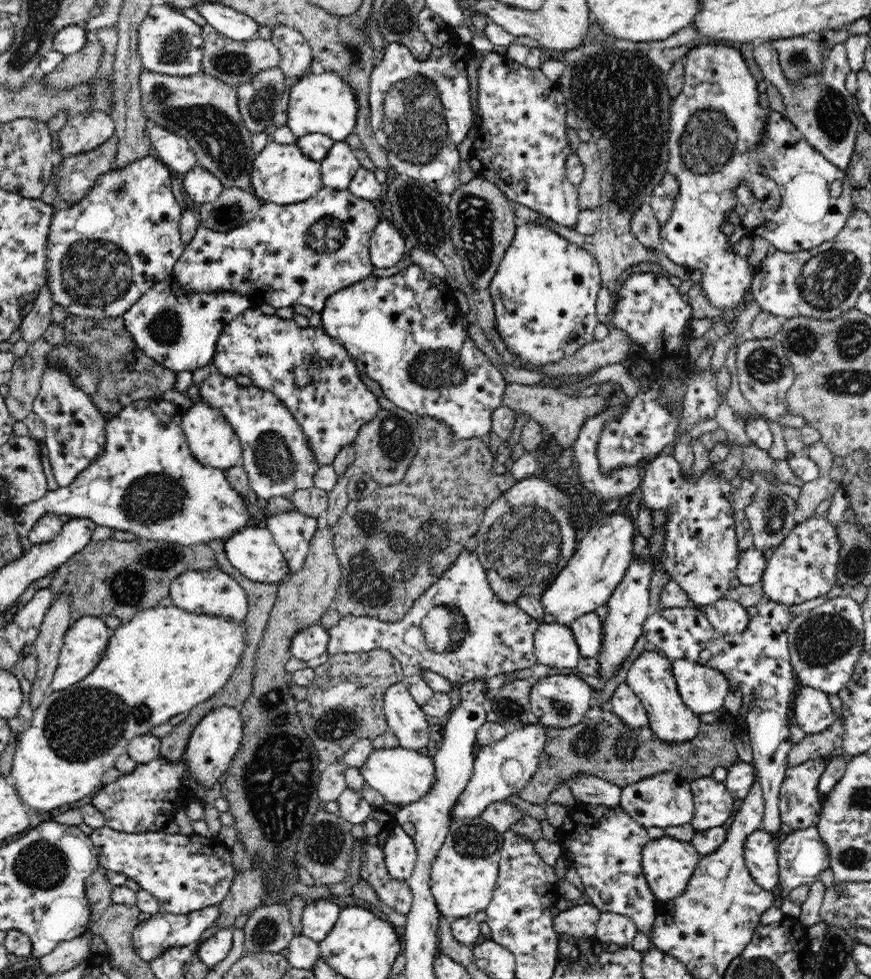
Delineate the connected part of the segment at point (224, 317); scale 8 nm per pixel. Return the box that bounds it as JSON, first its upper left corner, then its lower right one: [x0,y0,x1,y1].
[121,274,252,372]

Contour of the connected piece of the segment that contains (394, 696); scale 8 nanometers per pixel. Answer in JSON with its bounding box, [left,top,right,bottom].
[383,682,431,752]

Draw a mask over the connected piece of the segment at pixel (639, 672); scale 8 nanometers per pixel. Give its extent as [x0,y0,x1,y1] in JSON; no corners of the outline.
[627,646,701,743]

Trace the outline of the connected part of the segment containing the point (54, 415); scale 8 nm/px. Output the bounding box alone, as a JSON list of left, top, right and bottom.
[33,365,107,487]

